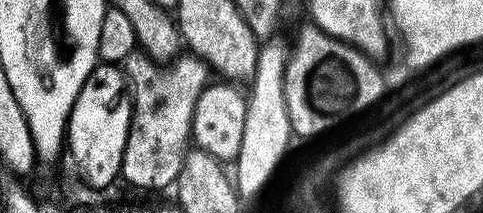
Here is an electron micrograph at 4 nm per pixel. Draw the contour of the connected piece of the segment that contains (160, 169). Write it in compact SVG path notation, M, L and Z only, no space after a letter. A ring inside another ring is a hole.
M195 55L181 56L165 68L168 69L165 73L157 62L147 59L141 62L140 70L130 77L134 112L120 171L123 180L128 180L136 189L164 189L167 185L169 188L185 159L192 131L192 111L198 95L209 84L210 70Z

